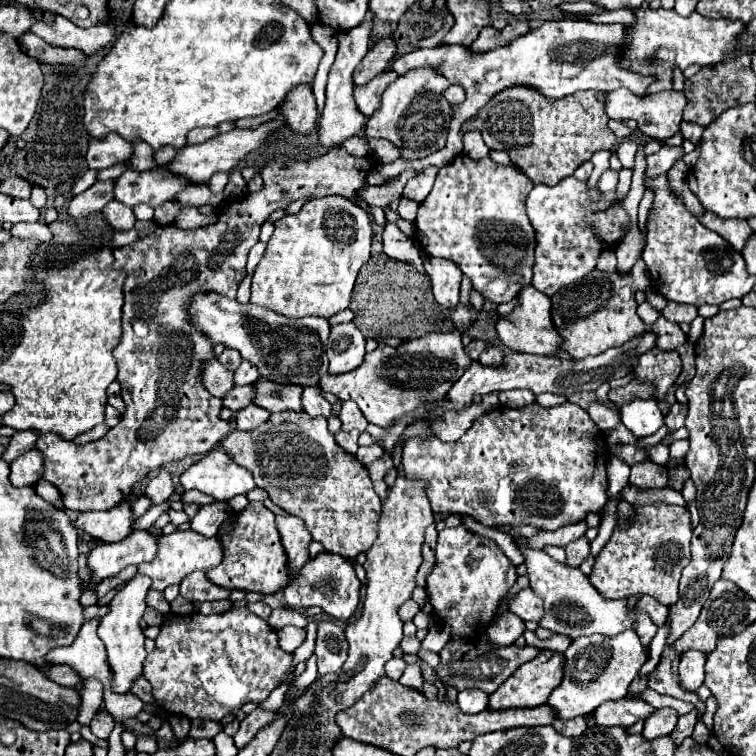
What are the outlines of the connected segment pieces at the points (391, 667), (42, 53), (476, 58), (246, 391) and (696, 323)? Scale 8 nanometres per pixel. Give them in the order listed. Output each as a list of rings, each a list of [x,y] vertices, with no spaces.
[[[393,658],[389,664],[387,664],[387,676],[391,678],[391,680],[399,680],[401,678],[401,674],[403,674],[403,670],[405,670],[405,662],[399,662],[397,658]]]
[[[23,34],[17,42],[25,54],[29,54],[41,62],[49,62],[49,64],[67,63],[79,67],[84,67],[87,62],[87,54],[82,51],[75,48],[51,46],[33,34]]]
[[[563,18],[563,20],[547,20],[543,22],[543,26],[539,26],[537,30],[529,30],[525,36],[513,40],[507,46],[489,50],[485,54],[473,54],[469,48],[465,46],[437,46],[437,48],[417,48],[409,54],[399,56],[393,62],[393,70],[397,74],[405,74],[411,68],[419,68],[419,66],[437,66],[439,72],[443,76],[447,76],[451,80],[451,84],[461,84],[465,88],[465,102],[459,106],[453,106],[453,122],[449,126],[449,136],[447,136],[447,146],[441,152],[435,152],[427,158],[406,160],[398,159],[389,164],[378,164],[375,172],[369,175],[367,183],[369,185],[381,185],[388,179],[393,179],[406,169],[423,170],[423,168],[443,168],[447,166],[455,156],[459,156],[463,152],[463,144],[461,144],[461,124],[473,116],[477,116],[479,108],[483,104],[487,104],[487,100],[495,94],[501,92],[503,88],[509,88],[513,84],[531,84],[533,88],[539,88],[539,92],[543,92],[549,98],[565,98],[577,90],[603,90],[603,92],[613,92],[617,88],[627,88],[631,90],[635,96],[643,98],[647,94],[647,88],[651,86],[651,82],[655,80],[655,76],[643,76],[637,74],[633,70],[621,68],[619,62],[623,60],[623,52],[625,52],[625,26],[623,24],[595,24],[589,20],[571,20],[571,18]]]
[[[251,382],[251,384],[245,384],[245,386],[235,386],[225,398],[223,398],[223,406],[231,408],[233,412],[249,406],[255,398],[255,388],[257,388],[257,382]]]
[[[697,316],[690,324],[690,331],[688,333],[688,341],[695,343],[703,333],[704,319]]]

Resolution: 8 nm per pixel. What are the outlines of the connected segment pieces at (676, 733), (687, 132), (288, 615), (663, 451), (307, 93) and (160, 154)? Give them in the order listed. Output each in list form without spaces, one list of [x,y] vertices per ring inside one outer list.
[[[693,710],[693,712],[689,712],[689,714],[679,716],[679,722],[677,722],[675,730],[669,734],[669,736],[671,736],[671,740],[679,746],[685,738],[689,738],[689,736],[693,734],[695,724],[697,724],[697,712],[695,712],[695,710]]]
[[[681,122],[681,134],[683,134],[683,138],[685,138],[685,140],[691,140],[693,144],[699,142],[703,130],[705,130],[705,128],[699,126],[699,124],[693,124],[693,122]]]
[[[285,606],[285,608],[275,608],[271,612],[271,616],[267,618],[267,624],[273,628],[273,630],[279,630],[287,624],[293,624],[293,626],[299,626],[299,628],[305,628],[307,626],[307,618],[303,614],[299,614],[297,610]]]
[[[663,444],[647,446],[647,448],[641,448],[641,450],[649,456],[649,460],[653,460],[653,462],[657,462],[657,464],[661,464],[661,466],[669,460],[669,448],[663,446]]]
[[[311,86],[295,88],[295,92],[287,96],[287,100],[283,102],[283,116],[287,116],[287,124],[295,134],[307,136],[315,132],[317,108],[315,108],[315,96]]]
[[[163,146],[163,148],[159,148],[159,150],[153,154],[155,164],[157,164],[157,166],[167,166],[167,164],[171,164],[171,162],[175,160],[177,152],[179,152],[179,150],[173,148],[173,146]]]

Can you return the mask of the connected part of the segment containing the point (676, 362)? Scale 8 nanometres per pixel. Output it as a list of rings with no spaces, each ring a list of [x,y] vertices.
[[[647,350],[643,356],[639,356],[639,364],[635,366],[635,380],[651,384],[655,390],[655,398],[663,402],[667,398],[667,392],[675,384],[675,380],[681,374],[681,360],[675,350]]]

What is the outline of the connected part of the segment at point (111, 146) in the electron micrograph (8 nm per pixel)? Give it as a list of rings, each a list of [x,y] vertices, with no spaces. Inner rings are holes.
[[[107,134],[105,138],[91,138],[87,150],[89,168],[107,168],[117,162],[127,162],[131,156],[131,144],[123,140],[119,134]]]

